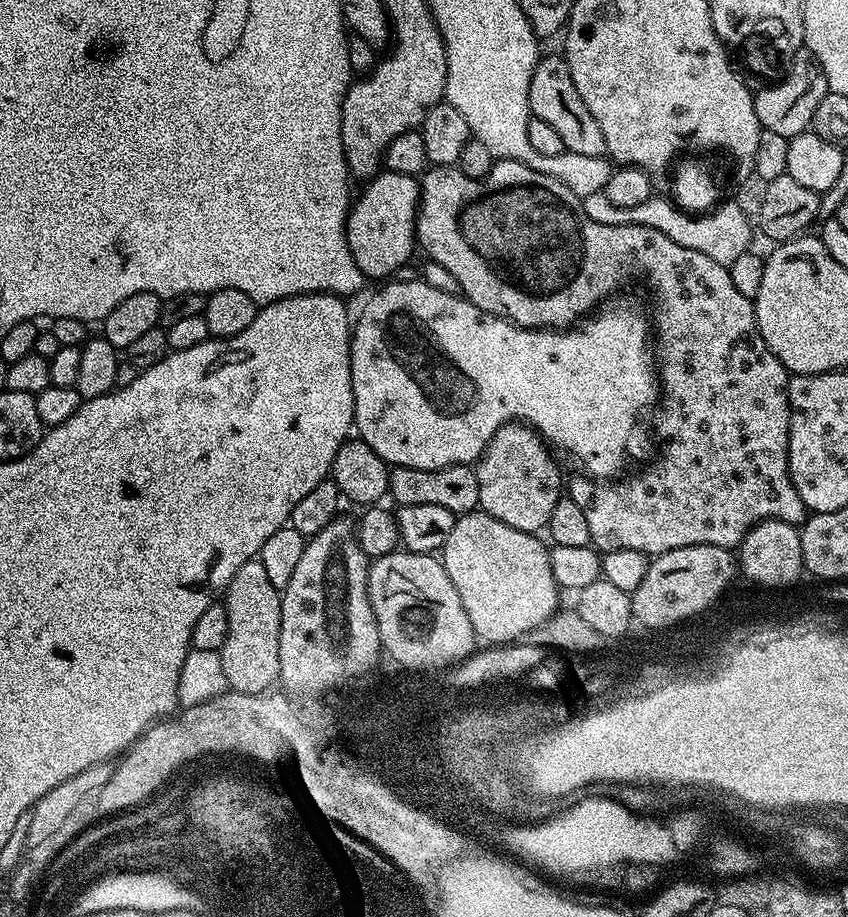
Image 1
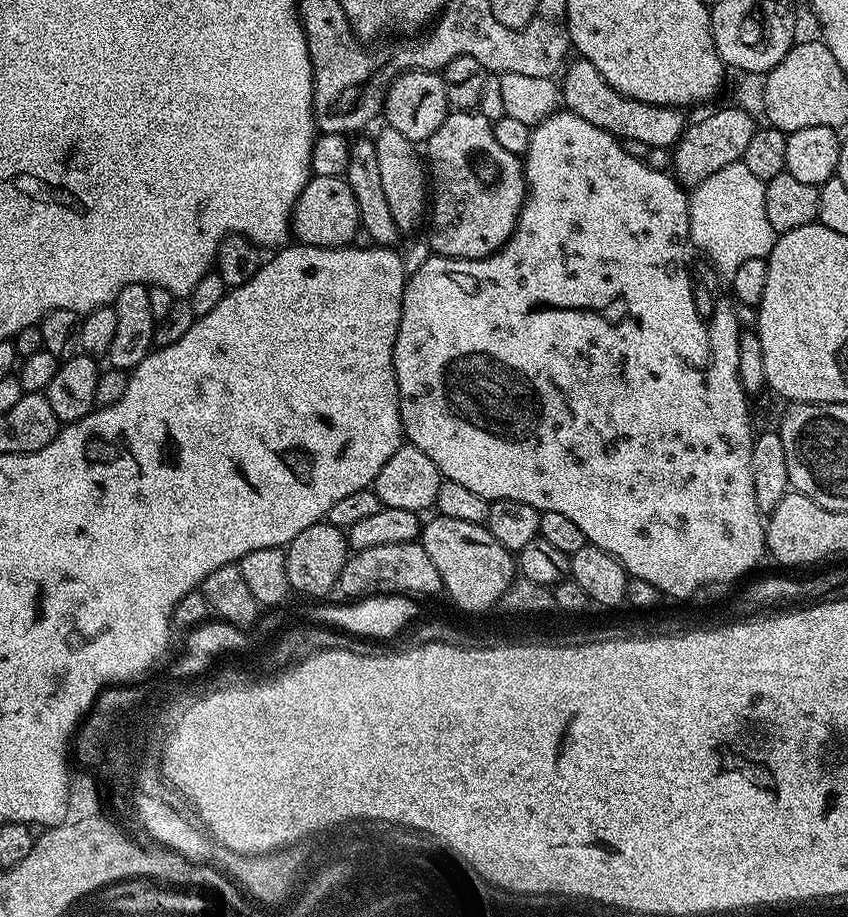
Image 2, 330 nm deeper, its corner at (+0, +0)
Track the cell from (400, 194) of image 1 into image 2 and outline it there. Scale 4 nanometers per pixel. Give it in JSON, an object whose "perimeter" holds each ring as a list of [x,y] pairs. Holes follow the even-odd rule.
{"perimeter":[[[313,176],[302,194],[298,194],[290,232],[299,243],[315,248],[346,248],[361,228],[358,202],[344,176]]]}

